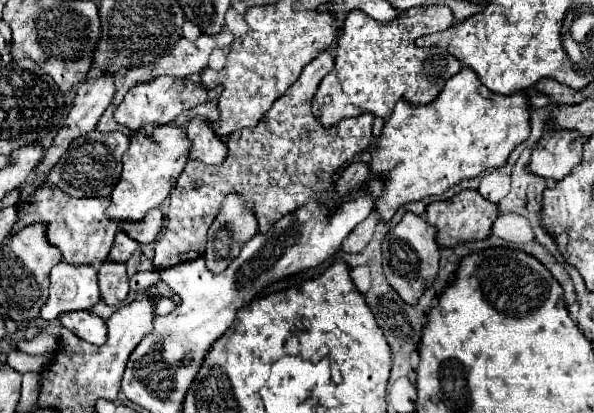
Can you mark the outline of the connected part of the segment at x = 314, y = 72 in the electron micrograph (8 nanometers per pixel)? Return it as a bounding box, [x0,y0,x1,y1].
[154,50,374,270]

